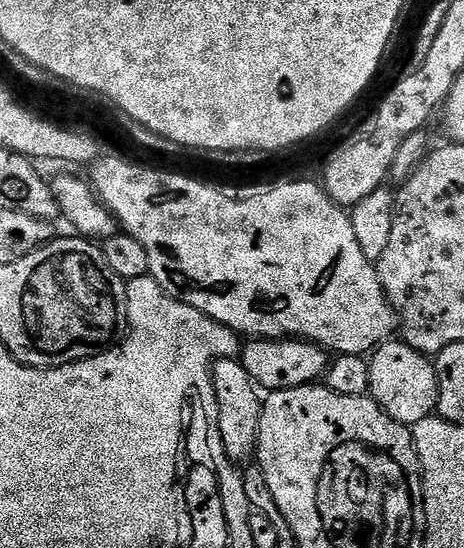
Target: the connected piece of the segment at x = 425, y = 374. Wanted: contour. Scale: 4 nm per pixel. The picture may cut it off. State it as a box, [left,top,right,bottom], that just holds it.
[368,339,440,427]

